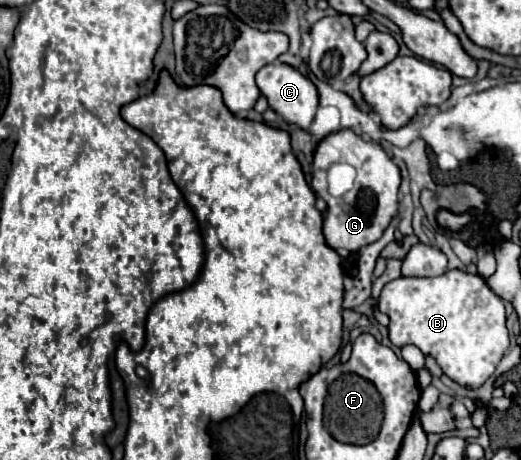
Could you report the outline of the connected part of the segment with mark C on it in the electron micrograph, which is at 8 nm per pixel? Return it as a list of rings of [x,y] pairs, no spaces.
[[[273,61],[257,73],[257,87],[267,97],[269,107],[275,109],[283,119],[287,119],[289,123],[293,123],[301,129],[309,129],[309,125],[315,117],[315,109],[319,105],[319,91],[307,75],[303,75],[299,69],[295,69],[291,65]]]

